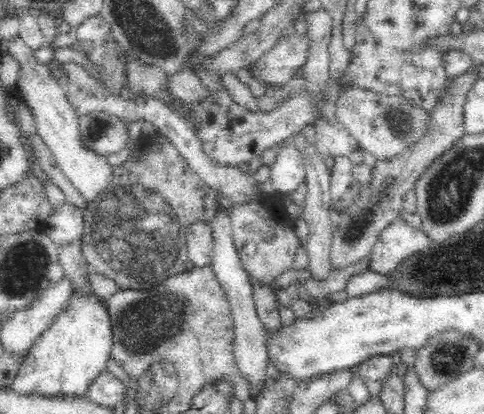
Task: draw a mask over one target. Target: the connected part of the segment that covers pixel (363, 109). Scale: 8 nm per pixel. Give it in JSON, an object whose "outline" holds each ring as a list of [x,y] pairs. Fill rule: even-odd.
{"outline":[[[349,86],[342,88],[339,96],[335,107],[337,122],[360,147],[373,153],[376,158],[395,155],[419,139],[419,133],[428,121],[425,111],[408,107],[401,99],[387,98],[371,90]]]}

